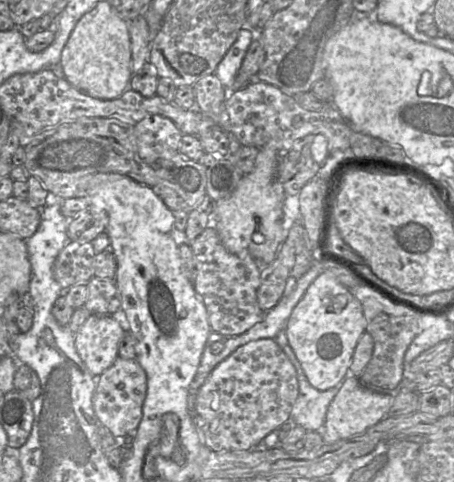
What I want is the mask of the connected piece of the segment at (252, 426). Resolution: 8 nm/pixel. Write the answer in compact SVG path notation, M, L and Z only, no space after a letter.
M263 338L250 341L221 361L197 394L196 427L201 442L214 452L252 450L269 433L288 422L297 396L295 367L276 340Z

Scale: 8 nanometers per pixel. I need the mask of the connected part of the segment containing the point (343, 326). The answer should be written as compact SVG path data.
M324 271L315 278L292 310L285 332L307 380L315 389L324 391L336 386L349 374L353 352L365 328L366 320L359 300L335 278L332 271Z

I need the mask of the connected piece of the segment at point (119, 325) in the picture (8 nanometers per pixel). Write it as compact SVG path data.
M120 309L114 315L90 314L75 335L75 348L89 372L99 377L116 360L119 344L126 333L125 317Z

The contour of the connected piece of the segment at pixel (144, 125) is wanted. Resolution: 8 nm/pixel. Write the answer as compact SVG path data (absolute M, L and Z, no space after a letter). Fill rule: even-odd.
M149 115L135 125L139 153L148 160L172 157L179 152L182 133L172 120Z

